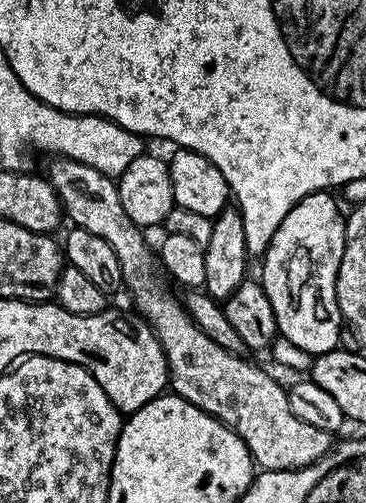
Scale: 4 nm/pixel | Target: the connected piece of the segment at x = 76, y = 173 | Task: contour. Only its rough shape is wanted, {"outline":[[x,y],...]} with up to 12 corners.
{"outline":[[55,157],[74,226],[108,240],[168,386],[255,467],[299,470],[332,434],[288,390],[190,321],[111,175]]}

